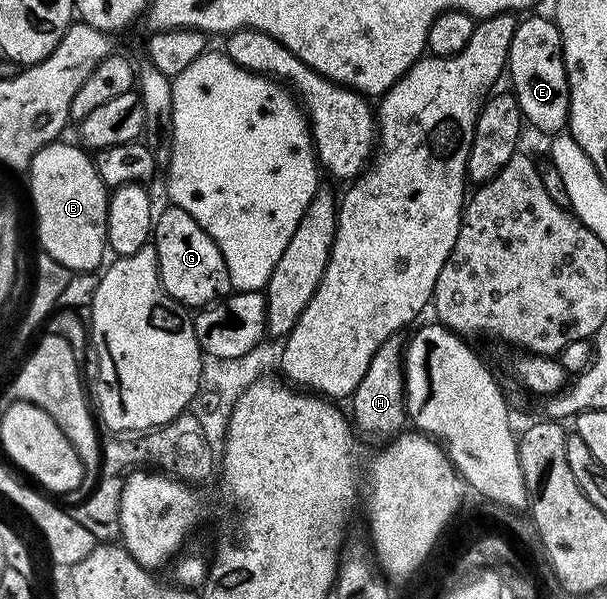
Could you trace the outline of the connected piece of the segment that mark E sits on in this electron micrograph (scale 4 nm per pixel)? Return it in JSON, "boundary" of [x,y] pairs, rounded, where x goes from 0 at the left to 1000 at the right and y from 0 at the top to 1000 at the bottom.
{"boundary":[[[871,28],[853,33],[842,85],[835,129],[845,134],[842,154],[858,180],[860,197],[891,222],[918,225],[937,207],[937,152],[923,53],[911,32]]]}

